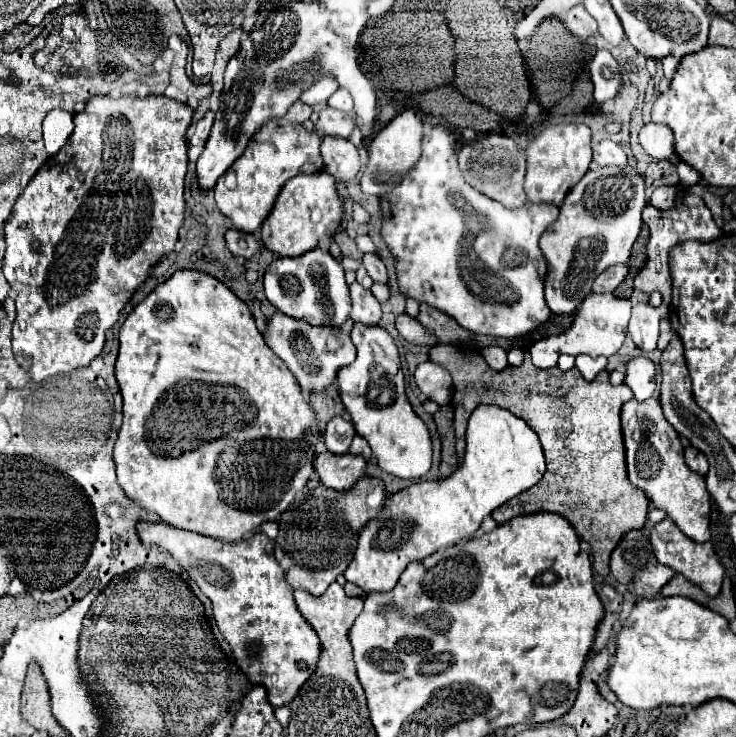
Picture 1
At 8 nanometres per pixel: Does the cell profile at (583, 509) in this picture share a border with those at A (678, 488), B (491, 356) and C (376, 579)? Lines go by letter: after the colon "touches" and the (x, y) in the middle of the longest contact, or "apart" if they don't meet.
A: touches (625, 456)
B: touches (488, 364)
C: touches (536, 436)

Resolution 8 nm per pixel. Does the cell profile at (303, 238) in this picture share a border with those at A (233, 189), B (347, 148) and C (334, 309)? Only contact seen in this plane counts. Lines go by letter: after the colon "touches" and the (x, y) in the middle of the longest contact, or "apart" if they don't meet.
A: touches (280, 191)
B: touches (331, 175)
C: touches (297, 256)

